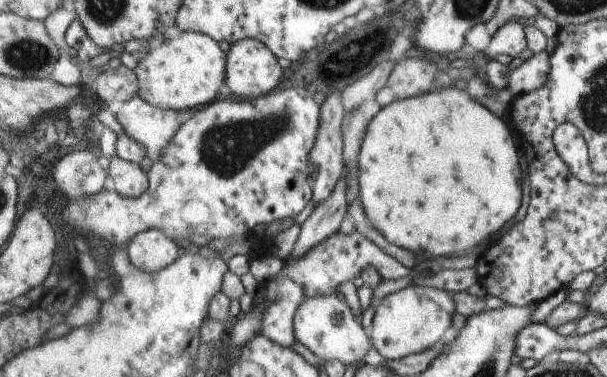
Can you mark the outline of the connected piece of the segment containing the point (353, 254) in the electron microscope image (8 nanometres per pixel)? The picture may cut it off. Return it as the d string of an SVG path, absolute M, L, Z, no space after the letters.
M356 229L354 233L342 233L339 230L307 254L300 257L289 256L291 253L283 259L284 265L281 272L268 283L265 290L261 290L261 296L265 296L266 299L266 307L262 314L260 332L273 342L298 351L303 349L296 338L294 321L300 306L305 301L315 297L335 295L341 284L349 280L353 282L353 278L361 276L368 267L377 269L383 279L400 279L413 274L410 268L403 266L399 260L395 260L387 252L383 252L377 244L371 242Z

